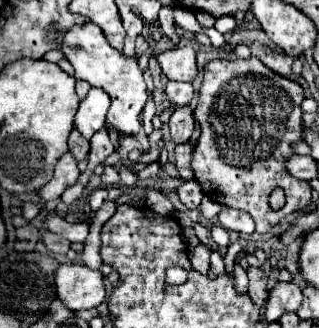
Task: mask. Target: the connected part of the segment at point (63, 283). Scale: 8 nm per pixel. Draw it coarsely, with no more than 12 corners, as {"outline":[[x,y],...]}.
{"outline":[[78,263],[58,267],[58,297],[74,311],[106,299],[104,275]]}

